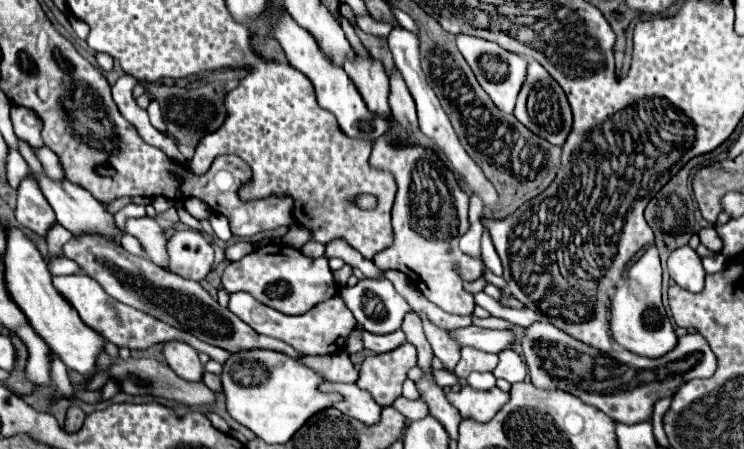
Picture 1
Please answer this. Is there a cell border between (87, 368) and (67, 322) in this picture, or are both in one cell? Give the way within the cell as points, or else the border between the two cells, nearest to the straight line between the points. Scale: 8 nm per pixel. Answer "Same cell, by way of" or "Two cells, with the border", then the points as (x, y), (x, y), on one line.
Same cell, by way of (81, 345)

